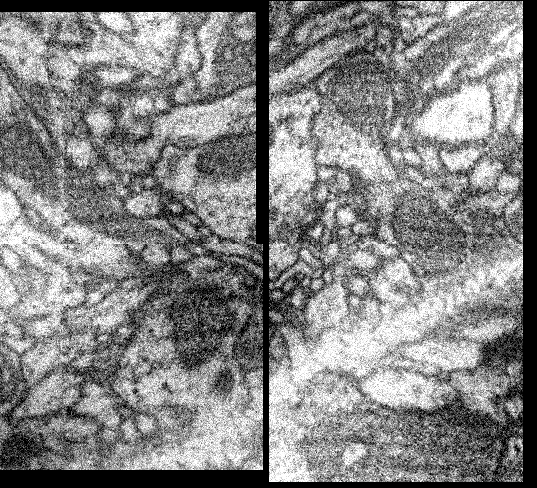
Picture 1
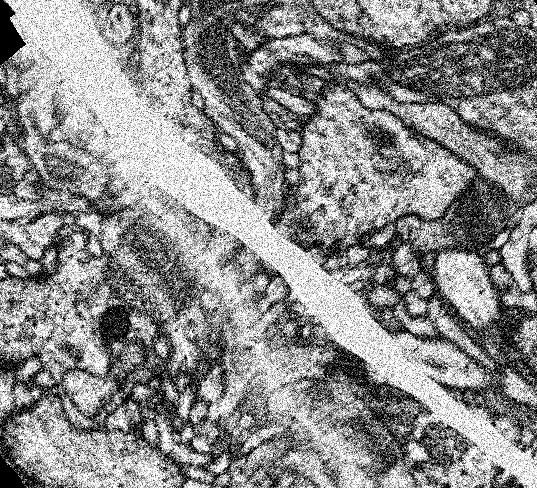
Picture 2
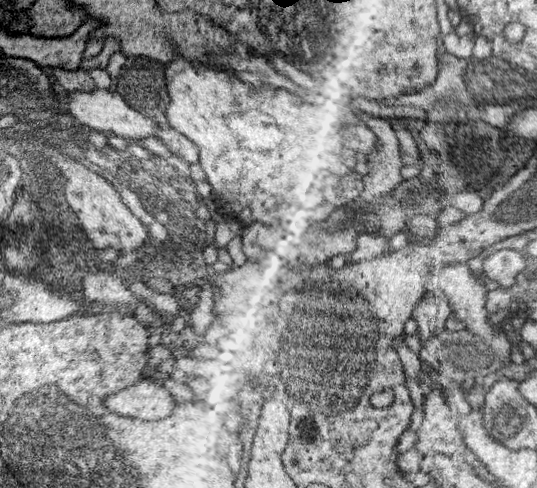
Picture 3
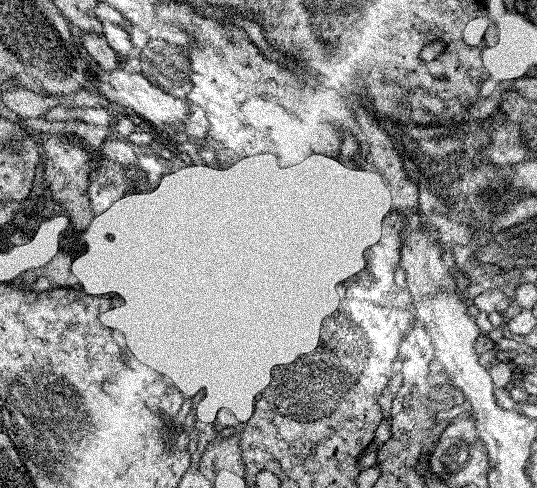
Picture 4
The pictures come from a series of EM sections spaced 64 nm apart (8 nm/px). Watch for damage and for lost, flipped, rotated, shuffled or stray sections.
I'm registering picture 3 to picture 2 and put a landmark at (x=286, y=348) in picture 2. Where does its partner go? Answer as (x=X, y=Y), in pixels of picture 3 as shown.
(x=172, y=247)

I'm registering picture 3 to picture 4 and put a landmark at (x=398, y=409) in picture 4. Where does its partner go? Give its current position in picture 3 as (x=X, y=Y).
(x=427, y=381)

